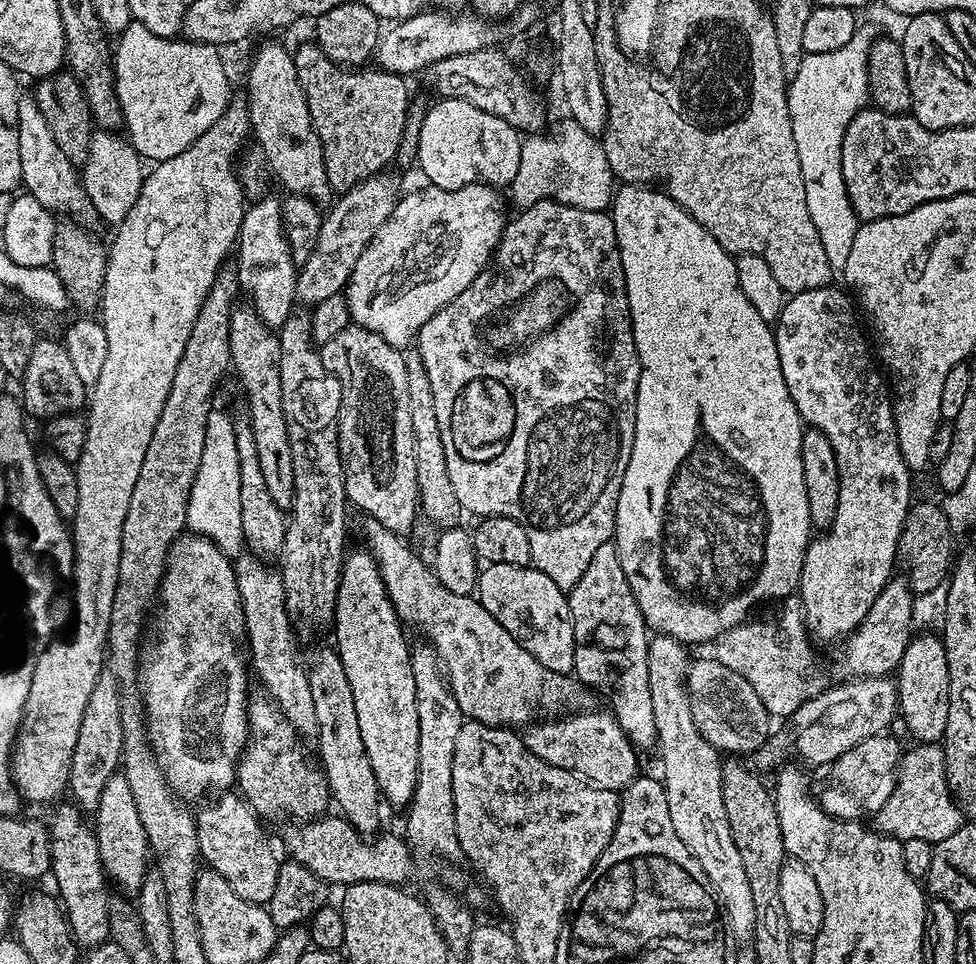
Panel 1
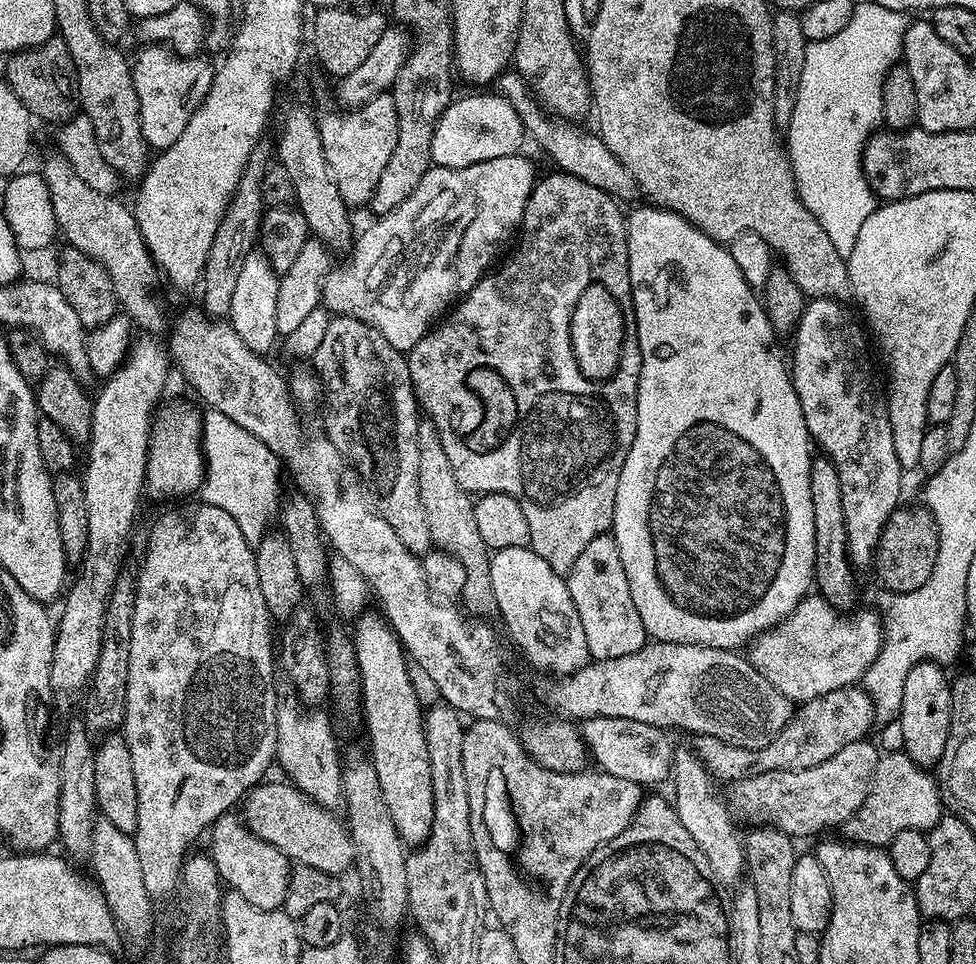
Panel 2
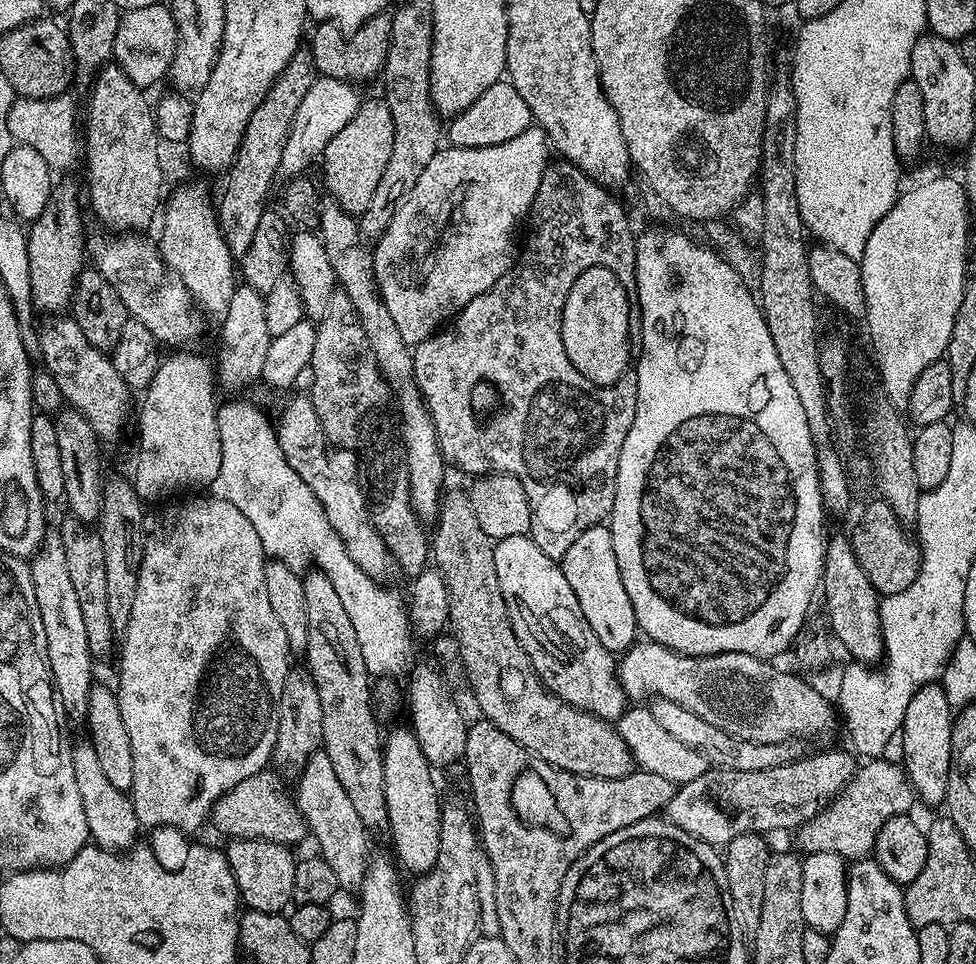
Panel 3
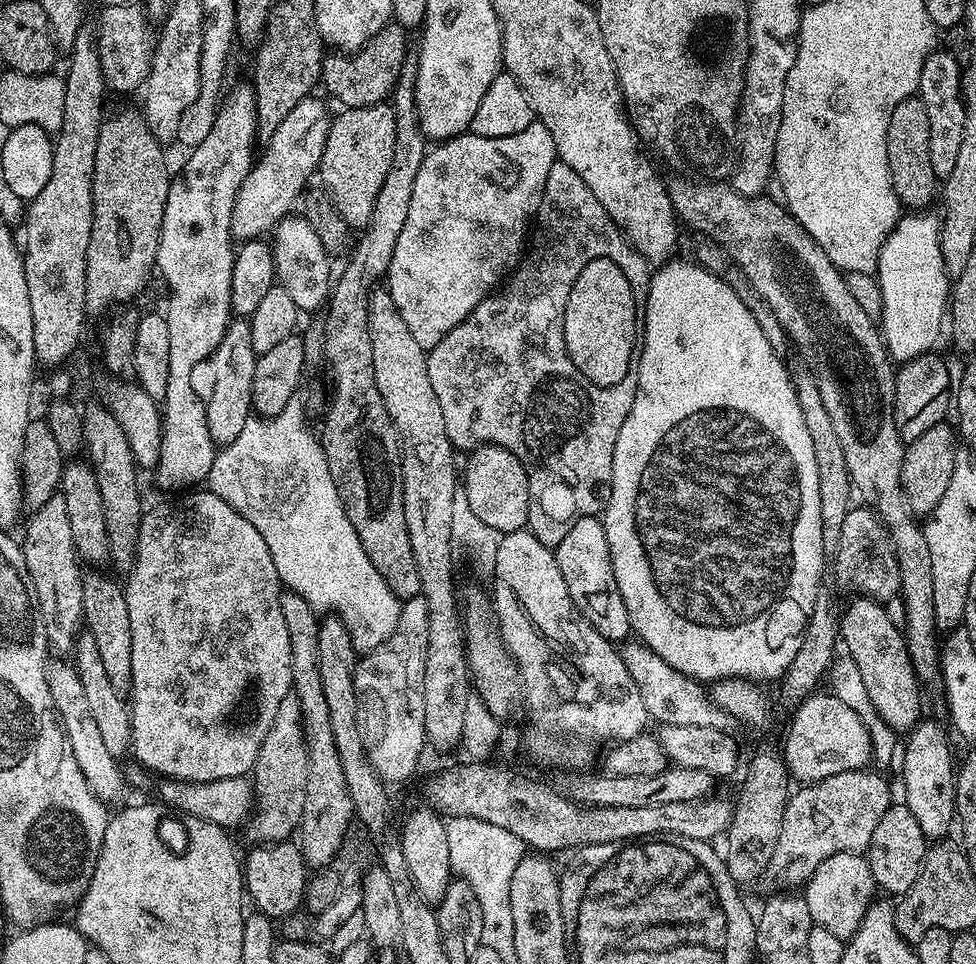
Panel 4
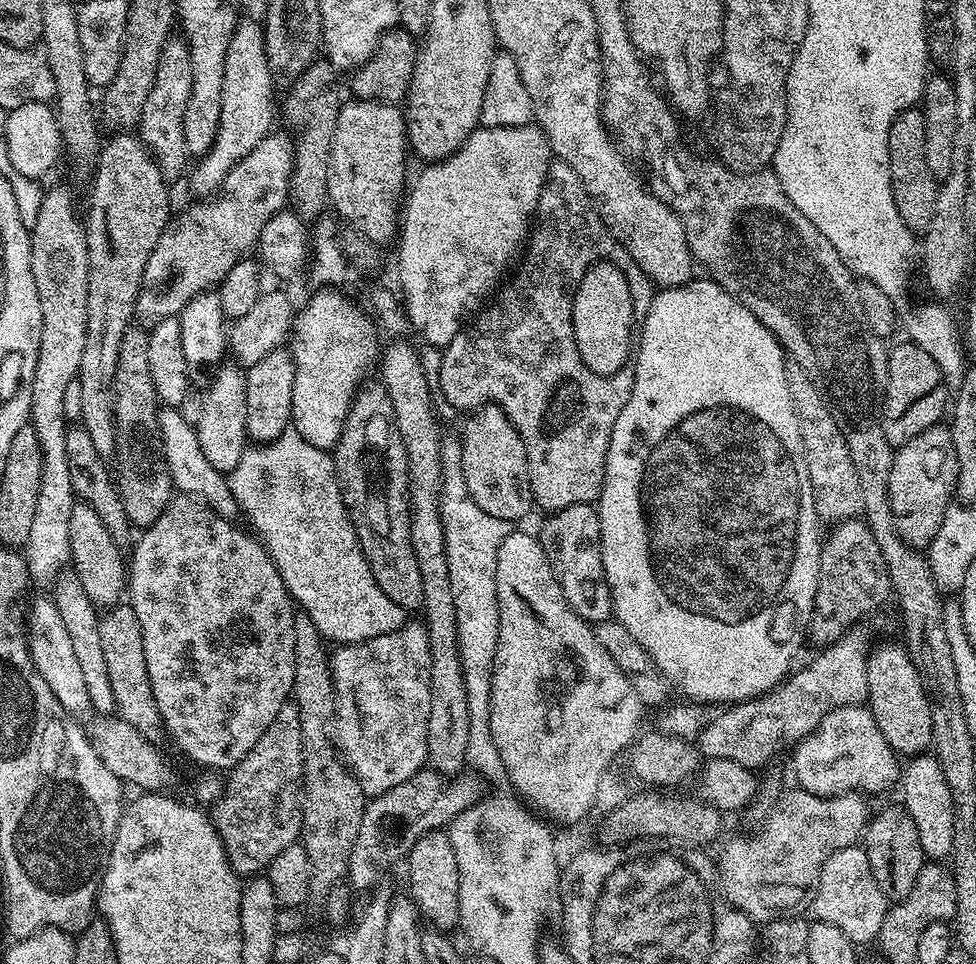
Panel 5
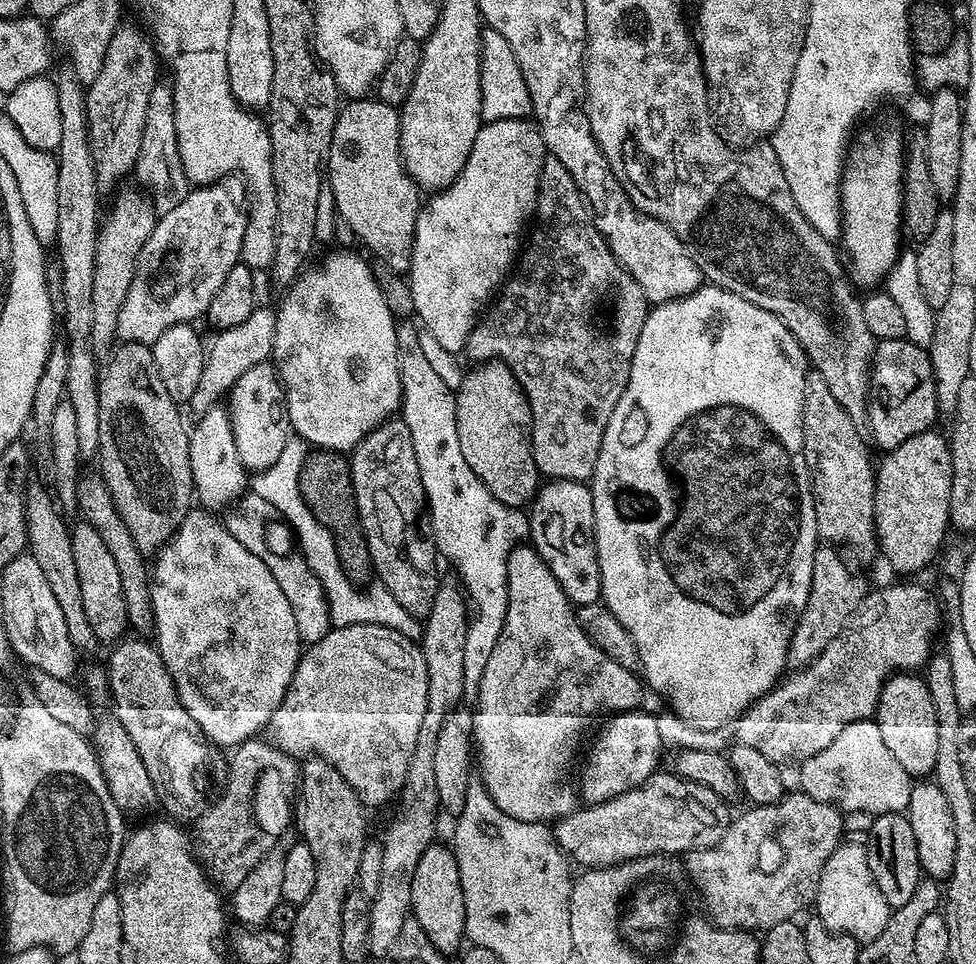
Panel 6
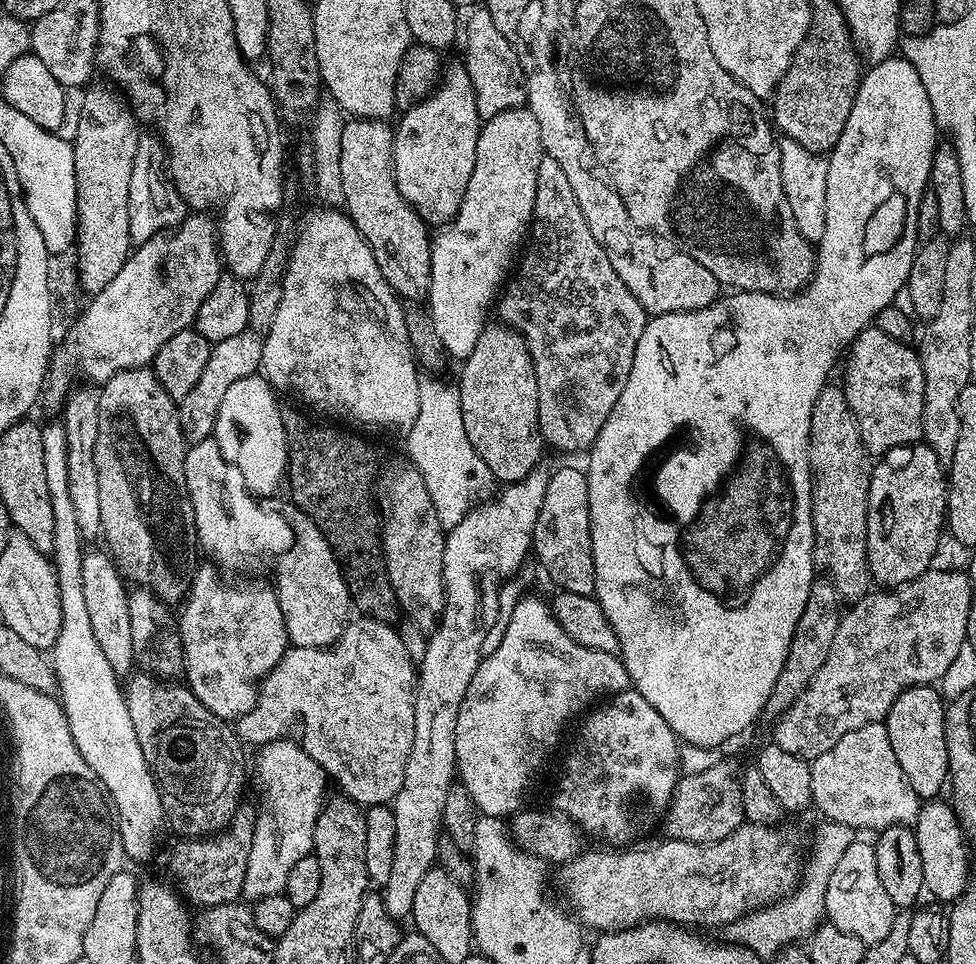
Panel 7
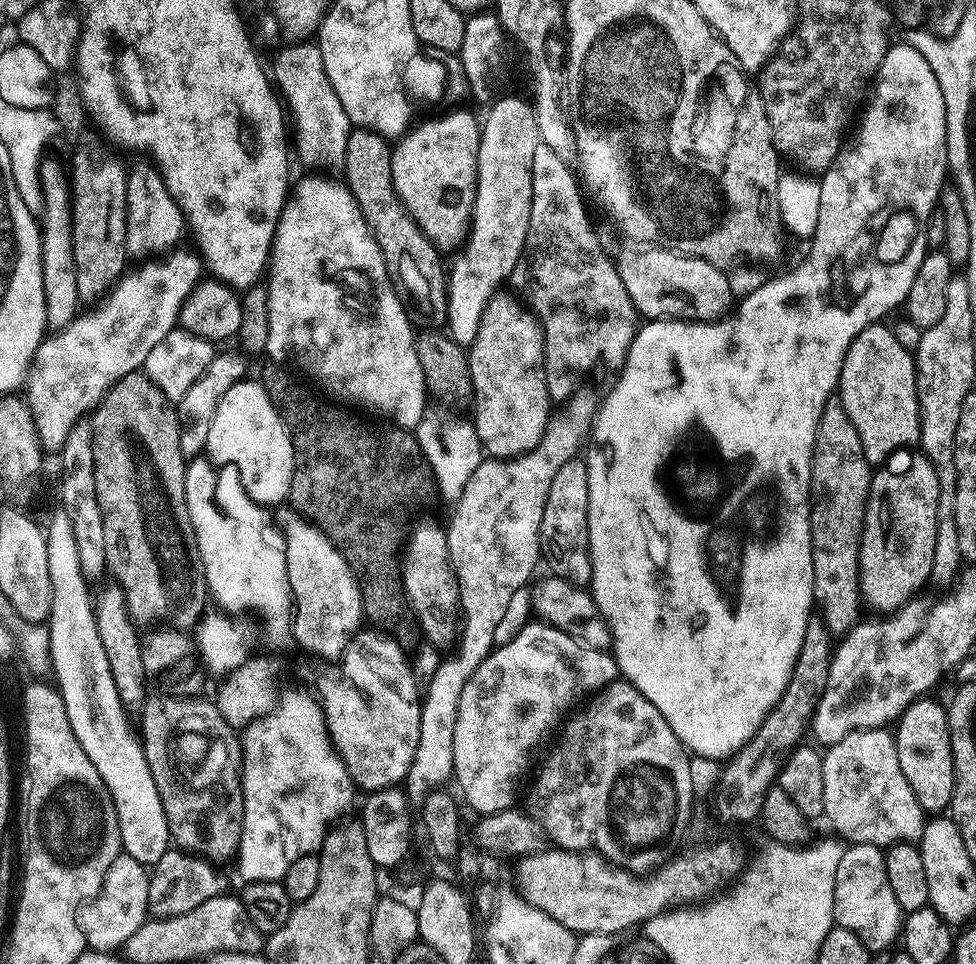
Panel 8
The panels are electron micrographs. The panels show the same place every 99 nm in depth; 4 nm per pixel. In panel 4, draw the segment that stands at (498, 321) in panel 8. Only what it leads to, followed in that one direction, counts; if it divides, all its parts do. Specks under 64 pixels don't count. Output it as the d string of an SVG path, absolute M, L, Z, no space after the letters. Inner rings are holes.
M481 444L471 449L468 465L462 468L462 491L470 502L470 510L478 514L486 526L494 526L501 534L521 531L528 523L530 486L524 463L510 450L497 444Z

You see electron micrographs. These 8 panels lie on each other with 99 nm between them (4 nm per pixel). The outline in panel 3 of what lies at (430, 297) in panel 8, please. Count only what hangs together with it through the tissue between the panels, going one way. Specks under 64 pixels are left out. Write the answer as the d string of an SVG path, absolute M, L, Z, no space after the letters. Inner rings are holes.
M382 98L365 99L358 114L330 138L324 147L324 184L328 187L327 195L335 200L342 210L359 217L370 206L374 190L378 187L386 165L390 162L390 150L394 146L394 118L390 118L390 106Z

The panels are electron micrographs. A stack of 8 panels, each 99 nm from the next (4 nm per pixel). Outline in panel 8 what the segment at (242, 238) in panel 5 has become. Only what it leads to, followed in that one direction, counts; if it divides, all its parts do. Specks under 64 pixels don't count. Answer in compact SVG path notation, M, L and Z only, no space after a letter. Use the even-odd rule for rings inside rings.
M173 250L163 258L143 263L134 272L129 271L121 276L116 287L99 304L85 311L88 312L85 316L77 315L66 327L41 340L26 375L26 403L36 423L41 449L59 453L72 427L85 419L123 376L141 371L150 350L154 350L154 346L158 346L158 342L162 342L162 338L166 338L166 334L177 327L182 302L202 279L199 255L195 251L180 251Z

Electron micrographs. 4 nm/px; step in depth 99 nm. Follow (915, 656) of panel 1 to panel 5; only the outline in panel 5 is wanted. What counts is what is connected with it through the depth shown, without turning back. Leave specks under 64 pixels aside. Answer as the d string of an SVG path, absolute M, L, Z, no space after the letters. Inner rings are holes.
M921 754L911 757L902 768L903 784L902 803L910 818L914 818L914 827L918 829L918 842L922 842L925 857L932 862L947 861L954 846L954 798L950 798L946 774L942 774L942 766L935 755Z

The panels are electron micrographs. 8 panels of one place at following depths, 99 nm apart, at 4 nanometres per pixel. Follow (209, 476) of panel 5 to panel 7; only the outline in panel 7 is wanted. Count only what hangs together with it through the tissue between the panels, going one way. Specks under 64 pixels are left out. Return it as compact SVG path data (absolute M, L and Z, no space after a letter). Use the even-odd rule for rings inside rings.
M319 530L313 533L308 548L294 546L289 552L280 553L275 561L278 606L284 615L289 641L297 648L329 647L344 632L352 612L349 590L332 560L328 540Z

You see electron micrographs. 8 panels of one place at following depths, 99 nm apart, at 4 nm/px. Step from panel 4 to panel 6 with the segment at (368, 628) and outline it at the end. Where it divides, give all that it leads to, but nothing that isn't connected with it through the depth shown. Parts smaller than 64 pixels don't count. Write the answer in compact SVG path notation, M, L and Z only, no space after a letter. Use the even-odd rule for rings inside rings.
M299 438L288 439L281 456L278 457L278 462L274 462L274 466L270 466L266 471L257 472L251 477L251 491L256 492L258 498L265 500L269 509L273 513L276 512L275 515L279 519L292 527L294 540L299 551L310 566L310 570L318 578L318 582L322 582L324 587L332 619L332 628L377 624L378 626L386 626L390 630L398 630L398 634L419 641L424 635L423 623L417 617L412 616L410 610L406 610L404 607L403 602L399 601L383 584L372 582L361 590L348 579L348 575L344 573L342 568L334 570L334 566L338 563L334 559L332 545L336 543L336 540L320 525L318 518L314 518L314 514L306 506L300 493L302 466L309 454L309 445L305 444L303 440Z

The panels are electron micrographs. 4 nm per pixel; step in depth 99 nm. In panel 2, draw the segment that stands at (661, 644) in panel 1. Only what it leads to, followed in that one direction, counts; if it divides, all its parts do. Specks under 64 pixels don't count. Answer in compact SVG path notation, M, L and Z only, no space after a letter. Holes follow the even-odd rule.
M685 750L677 751L672 760L672 771L670 773L670 784L676 787L676 800L674 807L682 826L690 833L690 838L698 842L698 850L706 854L706 862L714 869L717 881L724 880L739 881L745 873L744 842L741 833L736 833L738 827L727 803L716 793L717 785L713 777L702 766L695 752Z

